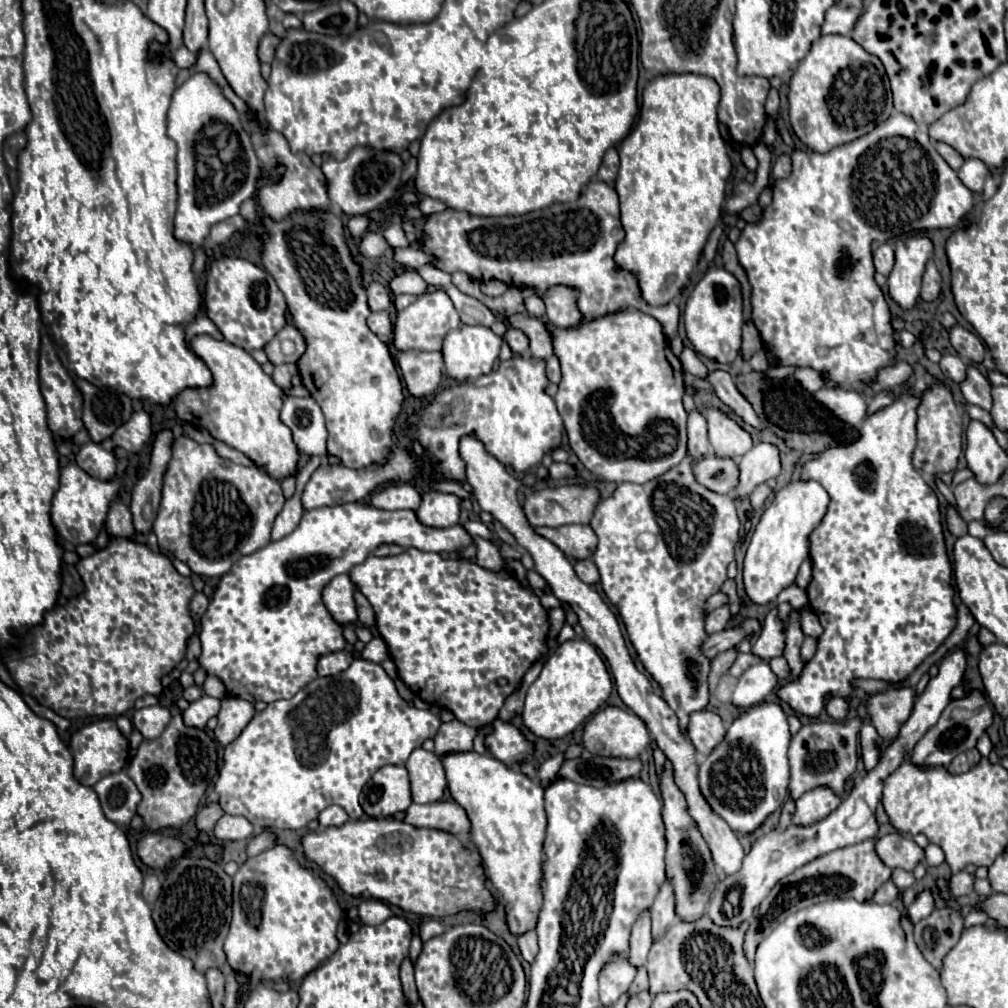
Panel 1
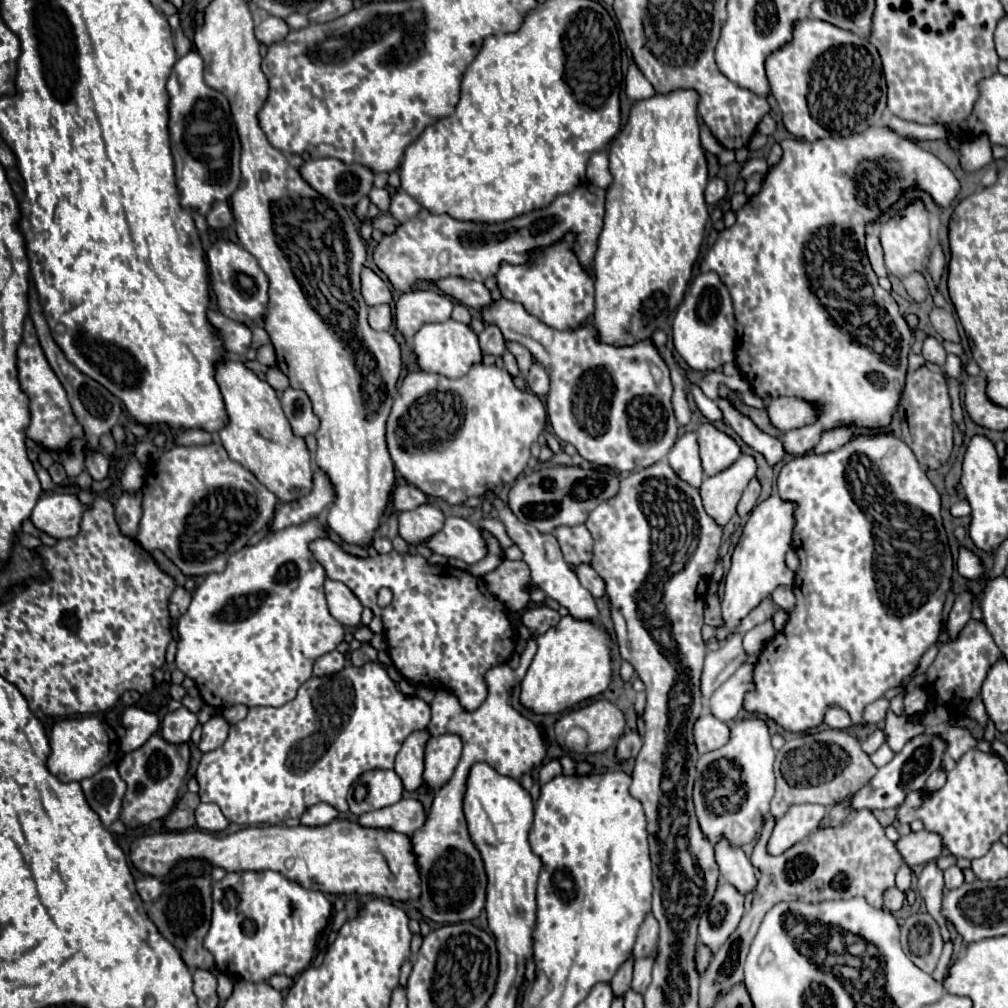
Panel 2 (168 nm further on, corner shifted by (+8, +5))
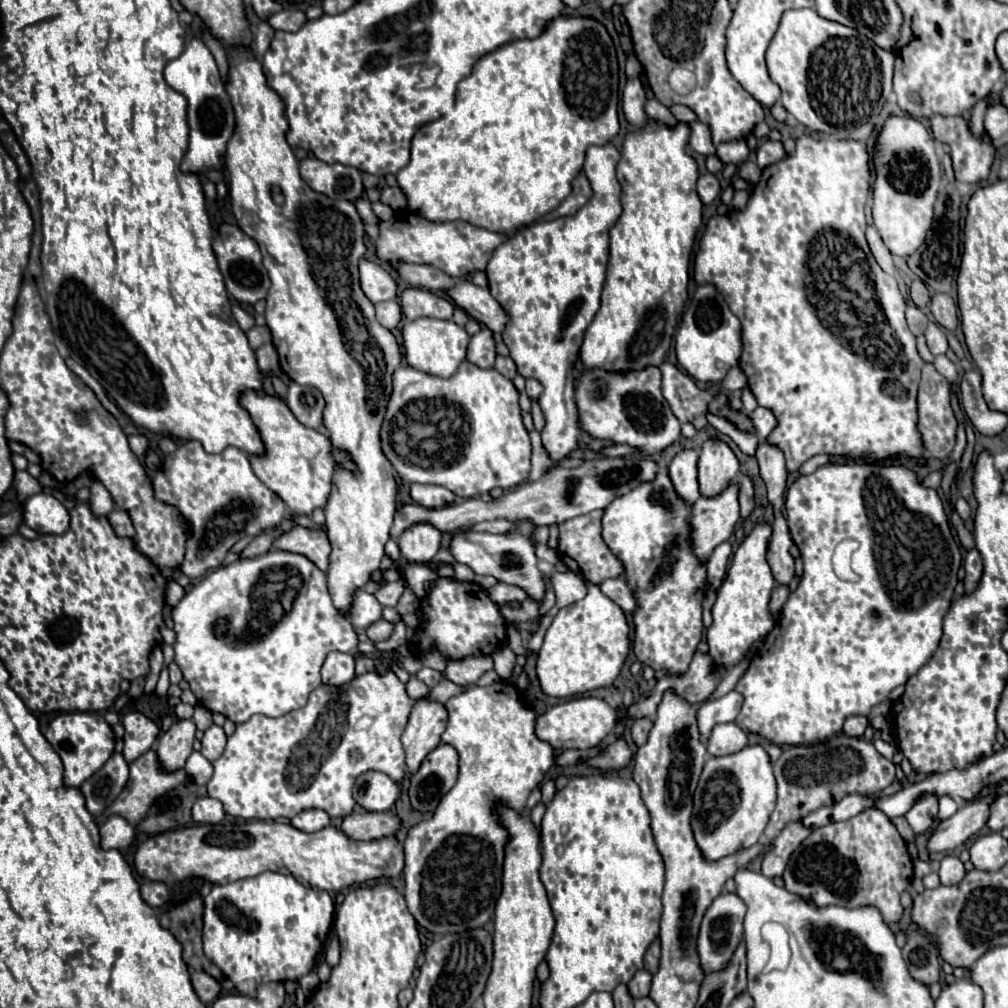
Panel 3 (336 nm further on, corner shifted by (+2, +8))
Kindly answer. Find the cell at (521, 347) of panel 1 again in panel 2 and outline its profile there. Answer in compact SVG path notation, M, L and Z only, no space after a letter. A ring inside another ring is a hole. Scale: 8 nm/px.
M486 325L486 329L478 335L478 341L480 341L480 349L482 349L482 355L502 355L506 351L506 345L504 345L504 337L500 333L500 329L496 329L496 325Z

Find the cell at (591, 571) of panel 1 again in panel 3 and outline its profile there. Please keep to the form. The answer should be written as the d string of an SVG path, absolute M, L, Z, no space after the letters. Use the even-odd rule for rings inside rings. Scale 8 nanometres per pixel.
M608 578L602 584L598 584L598 588L602 590L602 594L606 594L610 600L614 600L626 614L630 614L634 610L634 606L636 606L634 594L622 578Z

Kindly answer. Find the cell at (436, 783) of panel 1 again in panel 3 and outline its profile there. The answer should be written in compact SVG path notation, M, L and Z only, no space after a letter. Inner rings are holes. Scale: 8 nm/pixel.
M420 700L410 714L410 722L402 734L406 752L406 770L414 774L422 760L440 744L442 730L446 728L446 710L442 704Z

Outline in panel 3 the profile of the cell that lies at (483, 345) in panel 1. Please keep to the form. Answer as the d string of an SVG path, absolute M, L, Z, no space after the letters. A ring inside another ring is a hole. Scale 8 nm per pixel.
M418 318L414 322L406 322L402 326L404 336L404 348L406 348L406 360L416 370L450 378L456 374L458 366L466 360L466 350L470 336L466 334L464 326L458 326L452 320L436 320L436 318Z

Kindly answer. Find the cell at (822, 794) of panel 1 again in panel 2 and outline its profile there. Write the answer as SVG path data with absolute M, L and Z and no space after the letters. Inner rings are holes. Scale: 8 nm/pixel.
M794 805L788 813L776 821L776 827L768 839L766 851L770 855L780 855L792 845L804 841L812 831L816 831L822 823L826 807L822 805Z

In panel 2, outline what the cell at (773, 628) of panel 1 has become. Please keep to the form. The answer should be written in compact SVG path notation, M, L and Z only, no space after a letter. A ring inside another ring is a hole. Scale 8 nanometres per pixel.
M734 635L724 645L720 645L718 651L706 653L702 677L700 677L700 691L704 703L744 661L746 655L742 649L742 635Z

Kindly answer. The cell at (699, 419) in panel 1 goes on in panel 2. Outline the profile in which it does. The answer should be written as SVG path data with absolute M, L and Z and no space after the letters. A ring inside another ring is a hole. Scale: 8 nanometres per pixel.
M684 433L672 451L668 453L668 463L672 465L674 473L686 481L692 487L700 487L704 479L704 471L700 465L700 455L698 455L698 441L694 433Z

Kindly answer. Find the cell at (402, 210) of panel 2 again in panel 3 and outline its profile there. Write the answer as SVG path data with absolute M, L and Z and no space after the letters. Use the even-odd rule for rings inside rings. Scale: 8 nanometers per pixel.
M388 186L382 188L382 192L380 192L380 202L392 206L396 212L408 208L408 200L406 200L404 192L402 192L398 186L394 186L394 188L388 188Z

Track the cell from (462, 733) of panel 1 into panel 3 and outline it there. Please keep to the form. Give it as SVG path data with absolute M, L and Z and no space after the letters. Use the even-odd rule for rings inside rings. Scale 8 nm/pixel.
M438 744L410 780L410 802L414 810L432 812L440 798L456 784L458 750L452 744Z

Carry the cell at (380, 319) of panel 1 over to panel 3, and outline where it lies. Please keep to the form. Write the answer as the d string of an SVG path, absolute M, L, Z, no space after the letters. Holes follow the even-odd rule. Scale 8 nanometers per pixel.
M390 300L390 302L378 302L376 304L376 320L388 328L388 330L394 330L400 320L402 320L402 312L400 312L400 306L396 300Z

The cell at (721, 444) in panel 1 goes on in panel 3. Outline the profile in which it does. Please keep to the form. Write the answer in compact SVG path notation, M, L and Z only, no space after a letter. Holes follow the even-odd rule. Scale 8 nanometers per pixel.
M708 438L698 458L698 482L702 496L716 496L740 472L740 460L734 450L720 438Z

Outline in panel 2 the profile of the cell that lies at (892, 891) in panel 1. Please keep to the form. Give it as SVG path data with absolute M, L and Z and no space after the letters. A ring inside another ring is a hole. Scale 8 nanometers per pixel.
M890 887L890 889L886 891L886 895L884 895L884 909L888 909L888 911L896 913L896 911L900 911L900 909L902 909L904 899L906 899L906 895L904 895L900 889Z

